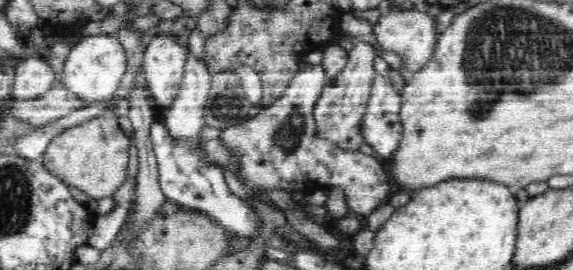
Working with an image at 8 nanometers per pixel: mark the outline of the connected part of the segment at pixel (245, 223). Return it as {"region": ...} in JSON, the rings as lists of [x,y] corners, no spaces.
{"region":[[[159,117],[151,126],[150,138],[157,158],[161,192],[168,200],[180,202],[185,208],[207,211],[228,230],[236,231],[249,239],[256,230],[262,228],[263,222],[259,220],[254,206],[232,194],[225,182],[222,167],[212,163],[206,156],[203,139],[172,138]]]}

